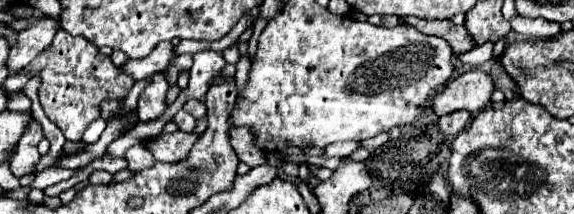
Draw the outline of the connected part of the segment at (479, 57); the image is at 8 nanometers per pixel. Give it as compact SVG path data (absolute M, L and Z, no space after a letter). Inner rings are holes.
M484 43L484 45L480 45L480 47L470 49L470 51L464 53L464 55L456 55L456 57L458 57L458 61L464 63L464 65L478 67L478 65L482 65L482 63L486 63L486 61L492 59L492 49L494 49L494 43Z

